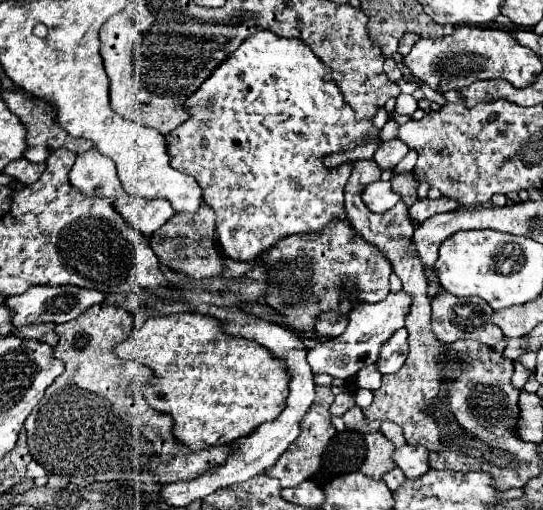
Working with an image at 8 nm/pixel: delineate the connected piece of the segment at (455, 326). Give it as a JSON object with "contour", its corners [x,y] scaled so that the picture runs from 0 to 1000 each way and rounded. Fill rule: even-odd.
{"contour":[[[825,573],[807,580],[807,588],[796,588],[796,651],[810,671],[840,671],[840,667],[880,667],[895,678],[913,678],[921,667],[928,667],[924,651],[902,635],[906,604],[888,584],[840,584]]]}

